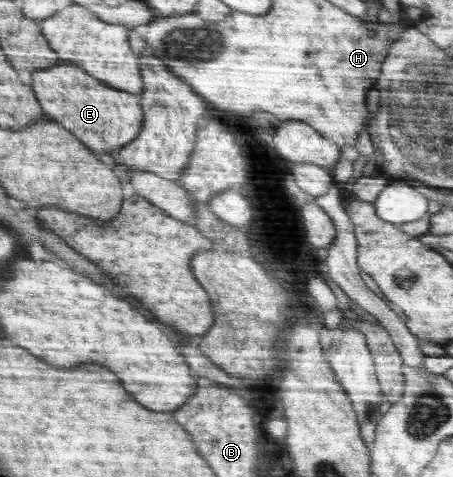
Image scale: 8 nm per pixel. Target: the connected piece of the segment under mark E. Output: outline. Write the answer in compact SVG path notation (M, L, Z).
M62 62L60 66L35 71L28 79L34 81L34 89L38 93L38 100L45 108L47 119L56 119L66 129L74 131L100 157L104 155L114 156L124 146L136 141L145 129L146 114L140 95L106 84L76 64Z

